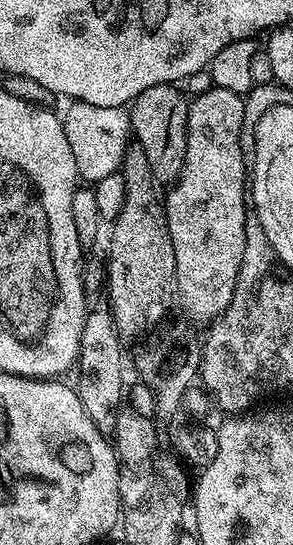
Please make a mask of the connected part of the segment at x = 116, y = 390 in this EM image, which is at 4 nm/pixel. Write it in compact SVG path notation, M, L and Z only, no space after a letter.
M103 305L97 309L92 308L82 325L82 335L79 338L79 357L77 368L79 367L79 381L75 383L79 400L85 406L85 411L89 413L90 419L98 427L98 431L105 436L112 436L115 431L117 416L122 408L121 399L125 397L125 387L123 391L123 351L121 349L123 339L116 329L115 319L108 306Z

